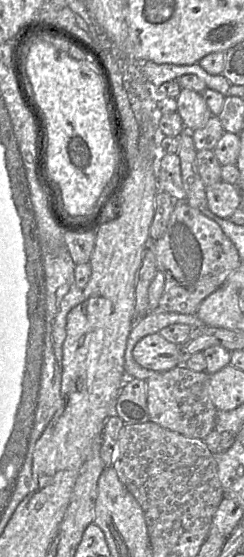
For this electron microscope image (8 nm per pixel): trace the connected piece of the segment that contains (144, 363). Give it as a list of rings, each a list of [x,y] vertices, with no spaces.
[[[159,333],[142,338],[133,349],[133,357],[141,367],[154,372],[169,371],[179,365],[178,346]]]

